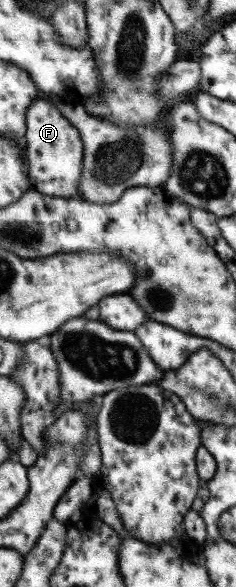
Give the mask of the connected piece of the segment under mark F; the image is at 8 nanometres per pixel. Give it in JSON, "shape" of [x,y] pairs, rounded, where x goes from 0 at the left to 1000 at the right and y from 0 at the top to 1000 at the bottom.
{"shape":[[[169,162],[110,184],[97,249],[123,278],[114,303],[127,322],[212,336],[347,341],[322,327],[352,259],[331,221],[237,181],[169,167]]]}

